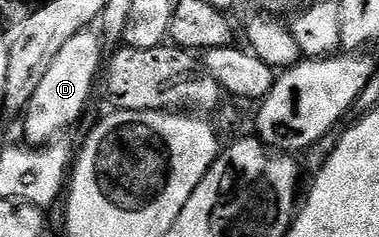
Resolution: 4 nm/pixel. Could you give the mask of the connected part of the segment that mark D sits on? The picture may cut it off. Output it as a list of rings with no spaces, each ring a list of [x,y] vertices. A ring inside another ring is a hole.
[[[87,29],[76,33],[76,37],[72,37],[72,41],[68,41],[68,45],[64,45],[64,49],[60,49],[60,54],[52,60],[52,66],[48,69],[48,74],[40,80],[40,86],[37,87],[36,93],[32,93],[32,101],[24,112],[24,139],[27,144],[33,145],[35,148],[45,147],[48,143],[53,143],[62,135],[82,114],[86,111],[86,106],[90,103],[90,94],[94,91],[94,82],[99,82],[100,72],[104,67],[104,59],[102,63],[102,51],[104,52],[104,39],[97,30]]]

